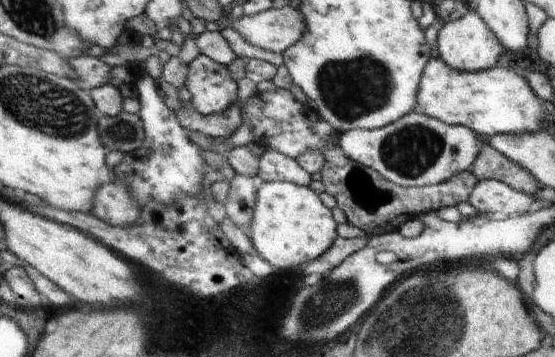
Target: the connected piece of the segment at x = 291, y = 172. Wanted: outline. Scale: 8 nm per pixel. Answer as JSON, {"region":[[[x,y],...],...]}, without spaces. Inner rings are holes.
{"region":[[[266,151],[259,158],[259,169],[257,176],[263,182],[266,181],[288,181],[298,186],[310,184],[310,175],[300,168],[296,159],[287,157],[278,151]]]}

